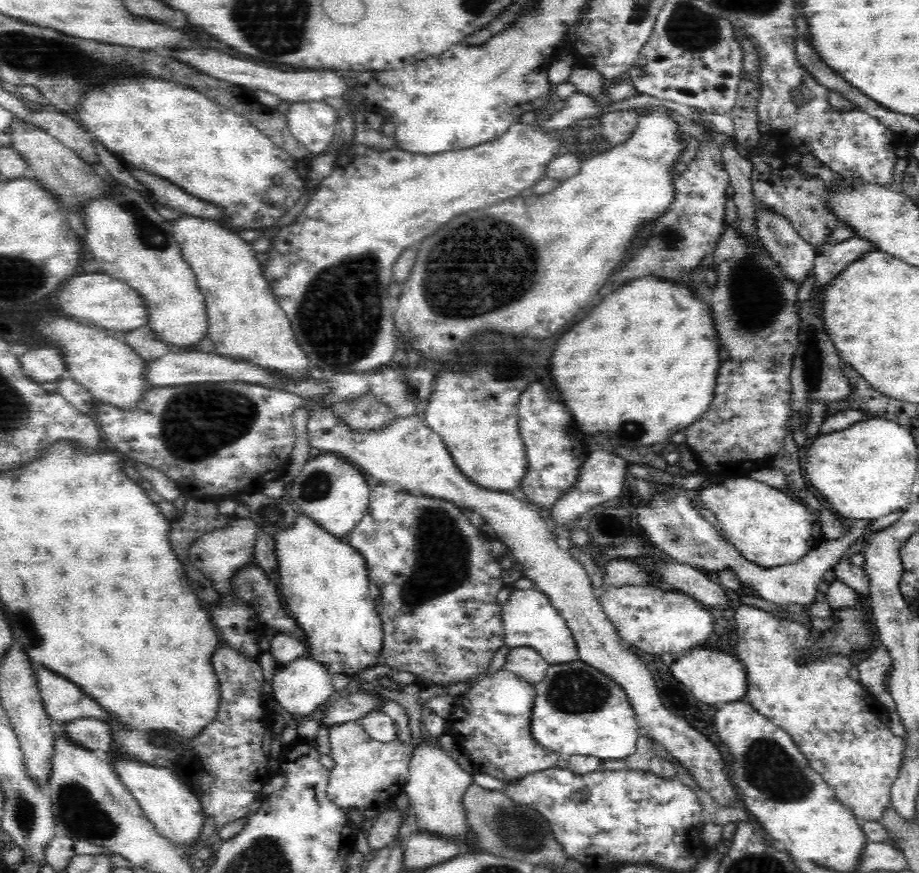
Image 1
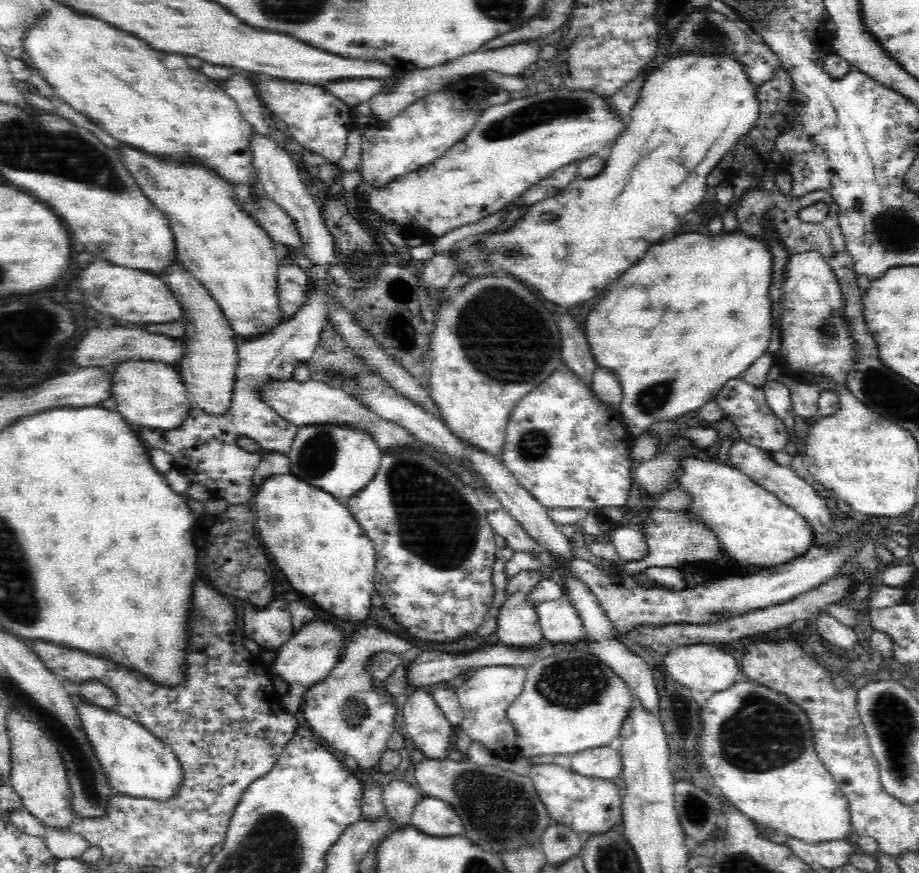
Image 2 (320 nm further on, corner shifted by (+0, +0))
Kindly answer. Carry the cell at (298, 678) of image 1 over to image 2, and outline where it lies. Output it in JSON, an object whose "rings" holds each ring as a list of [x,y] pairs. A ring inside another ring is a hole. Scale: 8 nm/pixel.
{"rings":[[[310,621],[304,623],[281,647],[276,649],[273,663],[267,666],[269,672],[280,676],[290,685],[286,695],[278,697],[284,711],[298,715],[303,706],[306,693],[322,682],[325,676],[337,665],[340,648],[344,644],[344,632],[336,622]]]}

